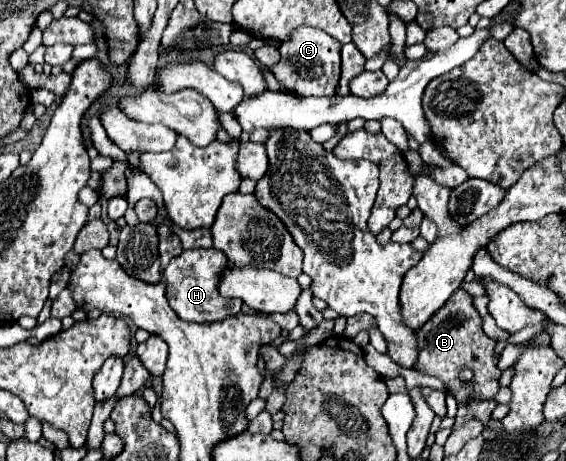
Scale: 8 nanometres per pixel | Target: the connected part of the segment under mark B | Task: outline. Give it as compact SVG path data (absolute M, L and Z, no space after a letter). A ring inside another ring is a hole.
M459 288L459 292L455 292L451 300L447 300L447 304L443 304L443 308L439 308L439 312L435 312L435 316L431 316L431 320L417 332L419 356L413 370L439 378L445 384L445 392L457 398L459 408L453 428L461 428L467 420L479 420L487 424L497 406L493 398L501 390L501 370L497 368L499 354L495 354L497 342L491 340L481 326L483 318L473 306L473 296ZM465 368L473 372L471 380L459 378ZM473 394L477 394L477 398L471 398Z

